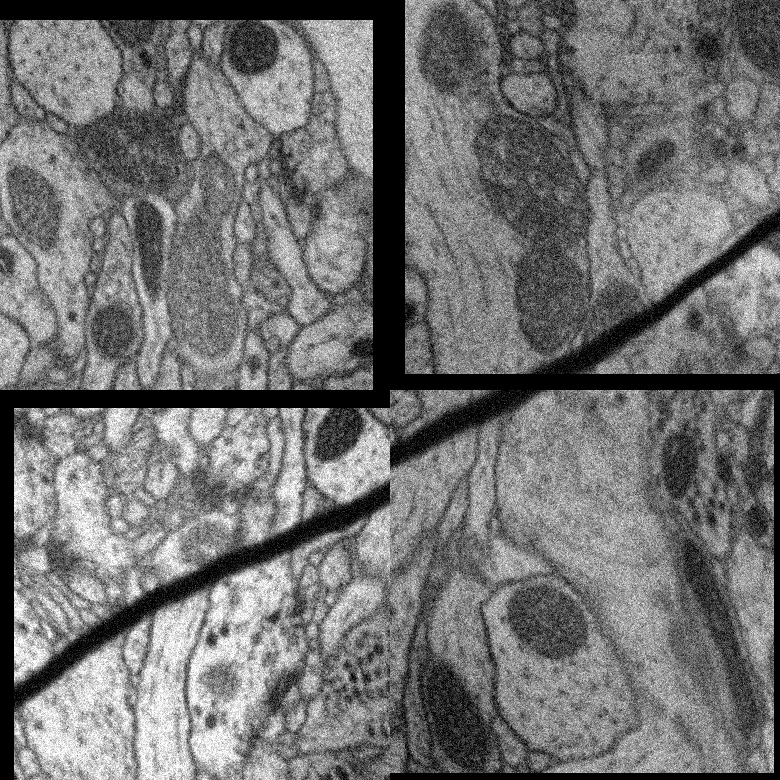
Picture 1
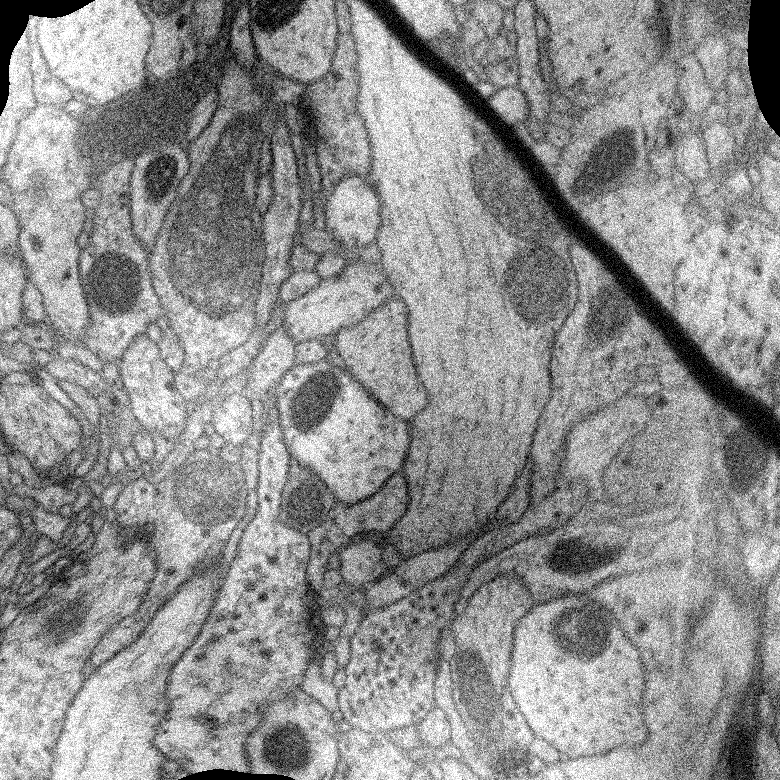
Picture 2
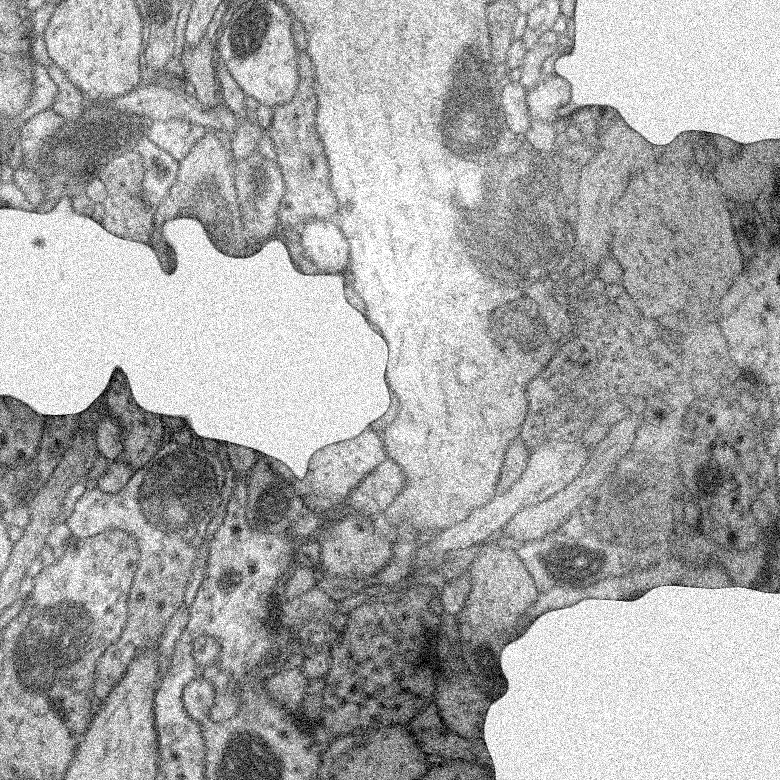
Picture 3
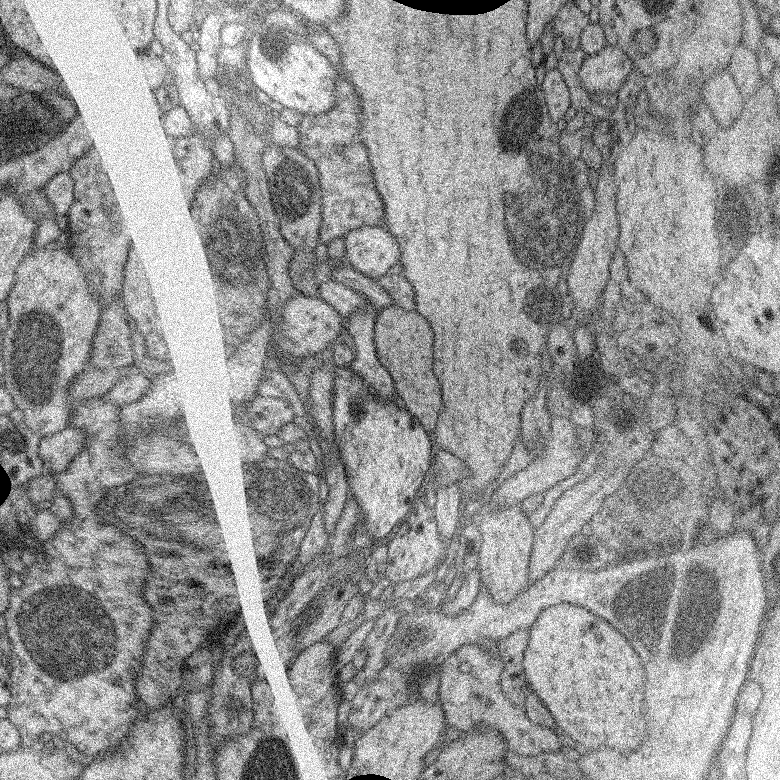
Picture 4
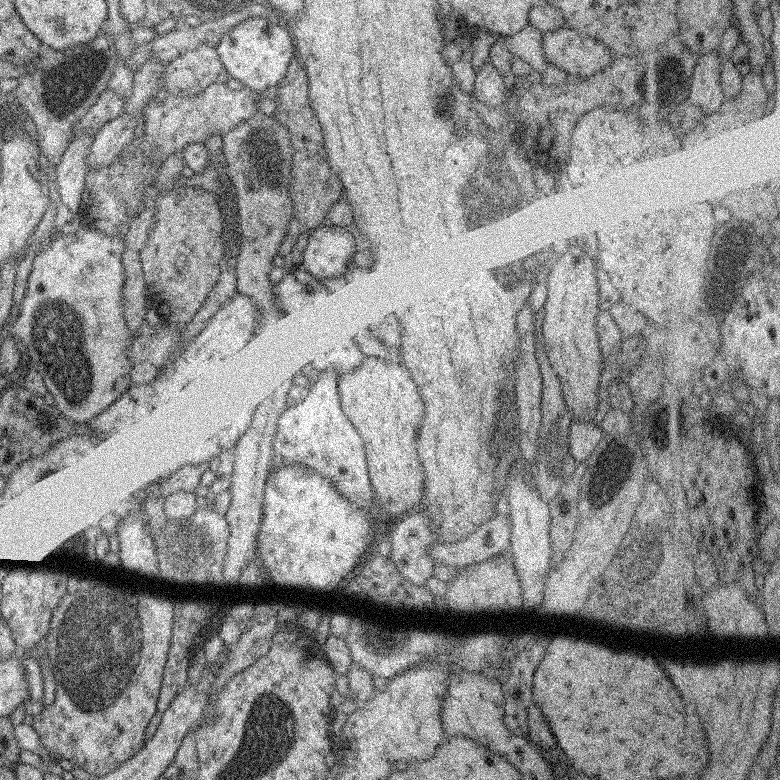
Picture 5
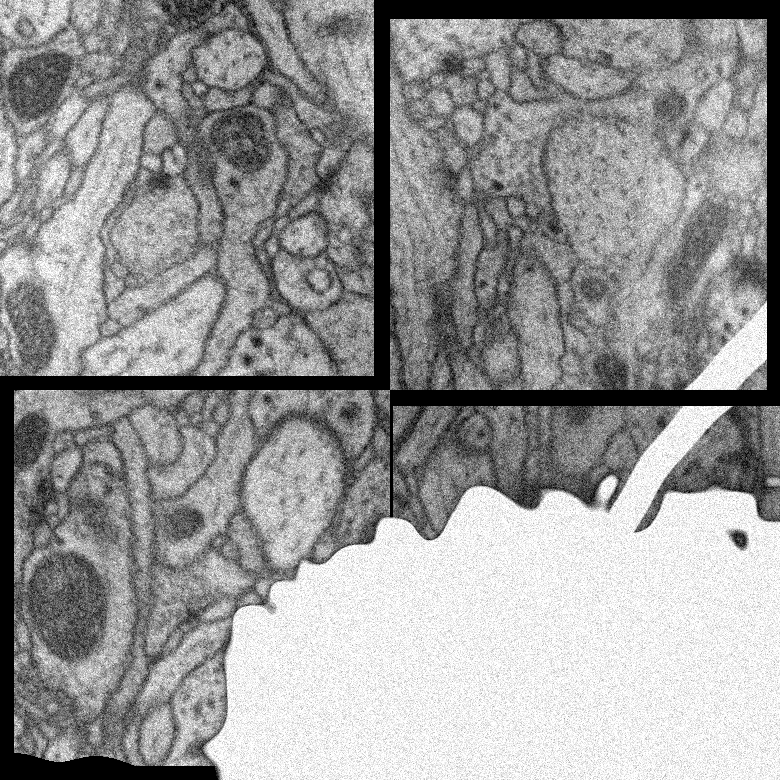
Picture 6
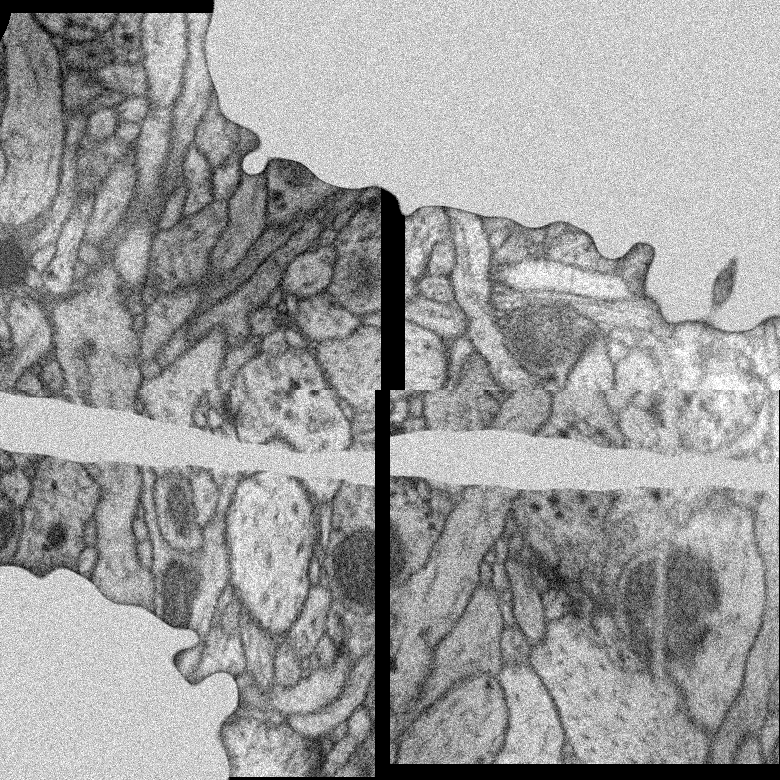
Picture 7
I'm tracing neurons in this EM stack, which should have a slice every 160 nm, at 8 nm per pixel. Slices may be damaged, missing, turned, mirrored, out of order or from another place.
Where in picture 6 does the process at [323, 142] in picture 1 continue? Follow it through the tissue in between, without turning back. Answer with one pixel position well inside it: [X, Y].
[303, 151]

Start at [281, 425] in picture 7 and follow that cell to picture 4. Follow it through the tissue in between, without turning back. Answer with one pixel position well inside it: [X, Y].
[368, 367]

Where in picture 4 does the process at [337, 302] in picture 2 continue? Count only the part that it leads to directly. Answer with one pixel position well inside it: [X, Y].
[311, 321]

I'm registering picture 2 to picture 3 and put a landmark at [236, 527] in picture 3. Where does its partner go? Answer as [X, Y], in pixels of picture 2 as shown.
[269, 531]

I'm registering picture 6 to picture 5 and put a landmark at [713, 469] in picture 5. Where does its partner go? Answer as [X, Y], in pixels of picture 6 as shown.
[706, 450]

